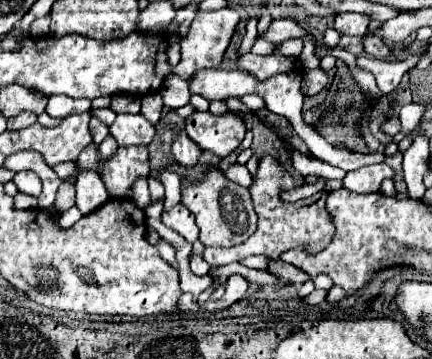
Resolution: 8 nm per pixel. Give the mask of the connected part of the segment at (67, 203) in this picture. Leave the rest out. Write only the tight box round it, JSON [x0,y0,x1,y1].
[55,181,75,213]

